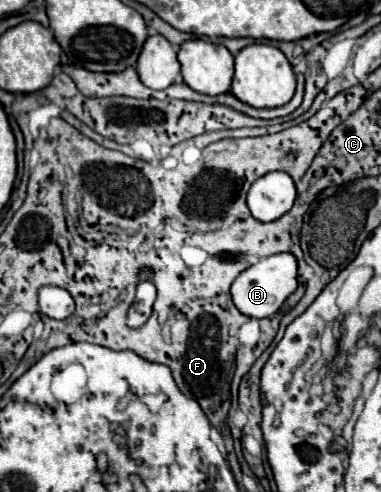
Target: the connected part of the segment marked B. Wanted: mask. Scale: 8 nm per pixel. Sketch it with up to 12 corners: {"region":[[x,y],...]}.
{"region":[[274,254],[230,288],[256,320],[278,312],[296,290],[296,258]]}

